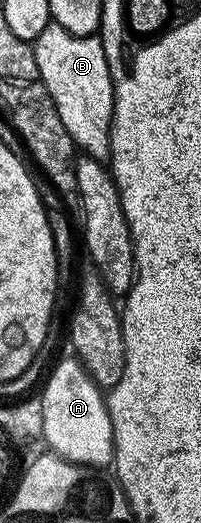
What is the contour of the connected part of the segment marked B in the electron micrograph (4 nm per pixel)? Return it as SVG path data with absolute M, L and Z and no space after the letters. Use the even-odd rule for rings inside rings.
M51 21L32 42L38 78L56 104L59 117L76 148L86 156L104 162L110 153L110 127L113 123L114 85L106 51L100 36L75 36Z

